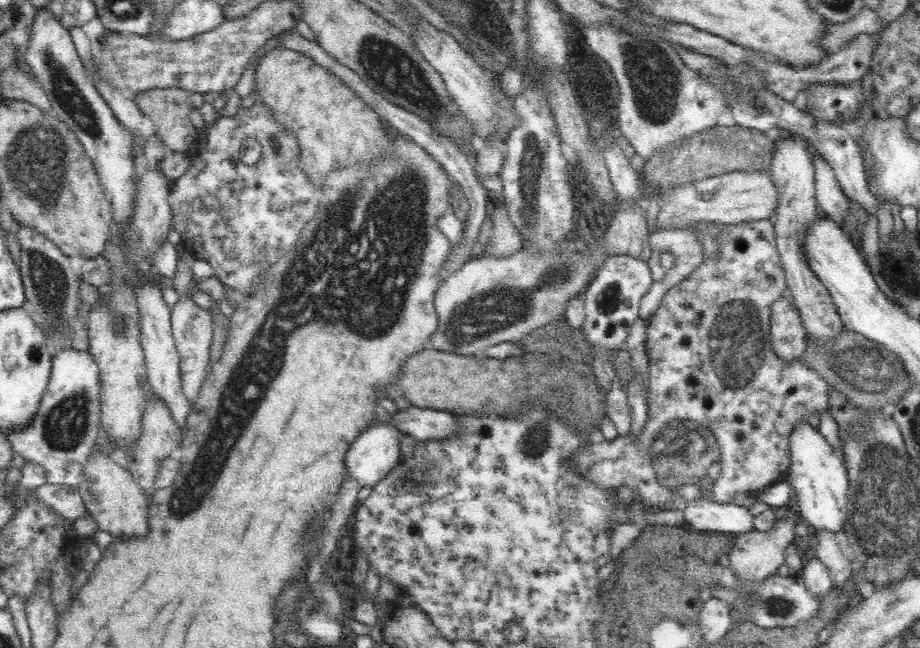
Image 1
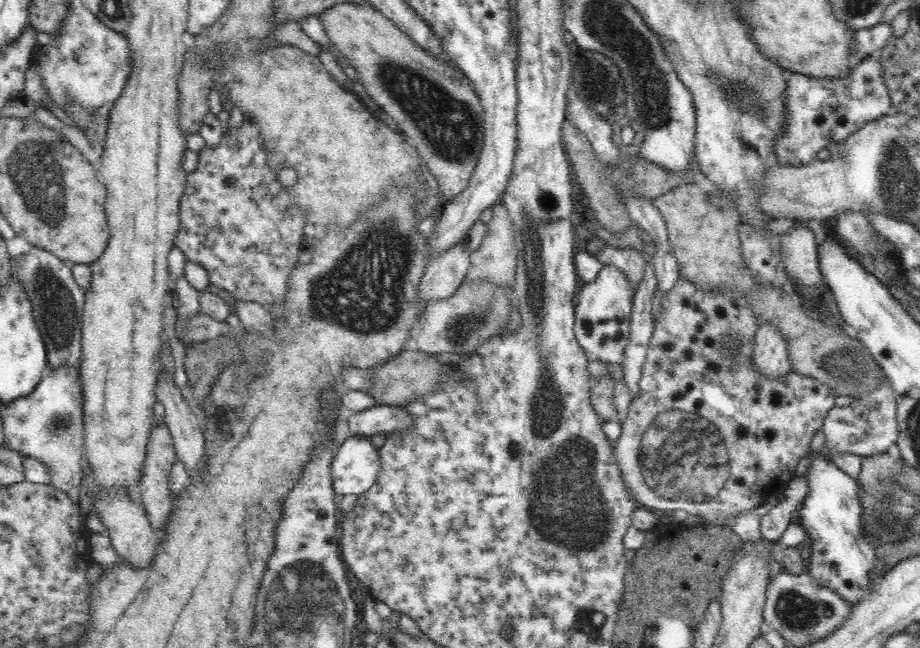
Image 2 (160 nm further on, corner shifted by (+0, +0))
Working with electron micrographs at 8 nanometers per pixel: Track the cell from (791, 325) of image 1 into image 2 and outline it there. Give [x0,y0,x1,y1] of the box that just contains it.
[751,320,791,378]

